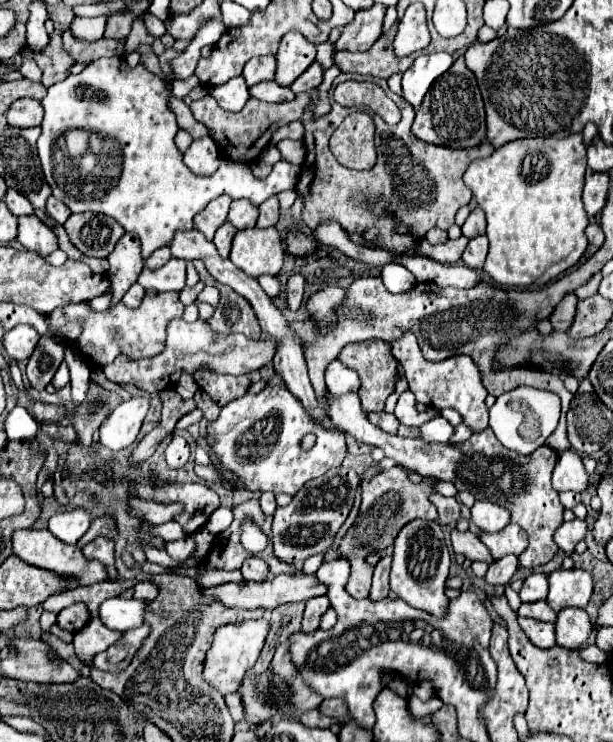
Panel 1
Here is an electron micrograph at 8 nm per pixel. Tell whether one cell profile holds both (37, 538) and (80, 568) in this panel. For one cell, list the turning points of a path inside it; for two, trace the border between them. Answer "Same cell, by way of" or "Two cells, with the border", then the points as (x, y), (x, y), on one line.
Same cell, by way of (53, 559)

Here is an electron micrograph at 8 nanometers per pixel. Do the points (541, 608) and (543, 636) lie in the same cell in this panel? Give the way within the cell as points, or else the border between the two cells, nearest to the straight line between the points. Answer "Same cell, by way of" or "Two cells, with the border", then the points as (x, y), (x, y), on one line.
Two cells, with the border (517, 616), (539, 619), (540, 621), (554, 623)

